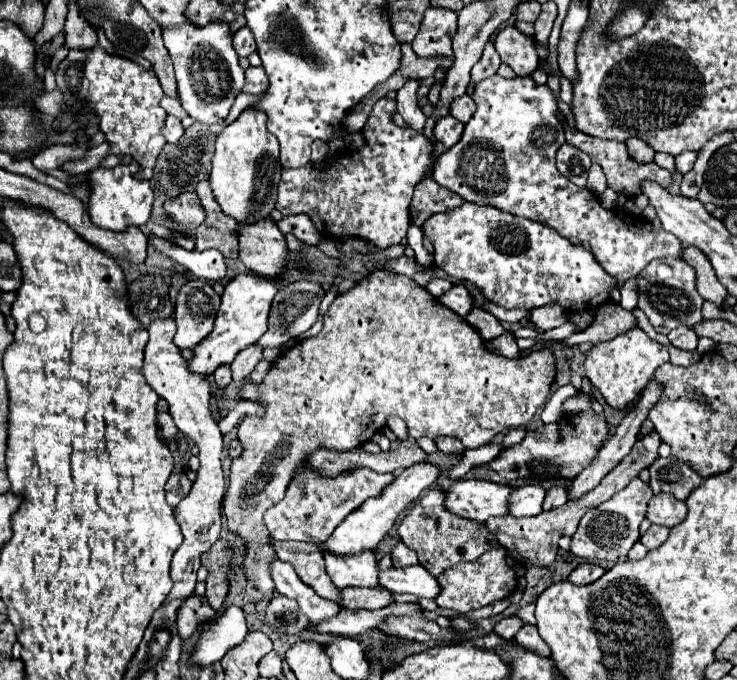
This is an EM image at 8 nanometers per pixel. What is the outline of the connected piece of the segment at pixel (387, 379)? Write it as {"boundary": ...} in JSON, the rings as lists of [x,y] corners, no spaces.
{"boundary":[[[371,272],[367,278],[363,278],[359,284],[355,284],[351,290],[347,290],[345,294],[337,294],[335,300],[331,302],[329,310],[325,312],[323,316],[323,328],[317,336],[313,338],[307,338],[307,340],[301,340],[297,342],[295,346],[291,346],[289,350],[285,350],[273,364],[271,364],[271,370],[267,372],[267,376],[263,378],[261,384],[255,384],[255,382],[247,382],[243,386],[239,386],[239,400],[249,400],[249,402],[259,402],[259,400],[265,400],[265,414],[263,416],[245,416],[239,424],[239,440],[243,440],[243,456],[233,460],[233,466],[231,466],[231,476],[229,476],[229,486],[227,486],[227,496],[223,498],[223,512],[225,512],[225,518],[227,518],[227,524],[229,524],[229,530],[237,536],[241,536],[247,544],[247,558],[245,558],[245,574],[255,582],[255,586],[263,592],[263,594],[271,594],[275,584],[271,580],[271,572],[269,572],[269,564],[261,564],[259,562],[259,556],[275,556],[273,548],[271,548],[271,536],[267,532],[267,526],[263,522],[263,514],[265,510],[269,510],[271,506],[275,506],[277,502],[283,500],[285,496],[285,490],[287,490],[287,484],[291,482],[293,474],[297,472],[297,468],[303,464],[303,460],[307,462],[307,456],[315,450],[315,448],[331,448],[331,450],[353,450],[353,448],[359,448],[363,446],[375,432],[379,432],[383,426],[385,426],[385,420],[387,416],[399,416],[401,420],[405,420],[407,424],[407,430],[409,430],[409,436],[411,438],[421,438],[421,436],[427,436],[427,438],[437,438],[437,436],[453,436],[453,438],[459,438],[463,442],[465,448],[479,448],[479,446],[485,446],[489,444],[499,432],[505,432],[509,428],[519,428],[523,424],[527,424],[533,414],[537,412],[537,408],[547,400],[549,392],[551,392],[551,384],[555,380],[555,354],[553,350],[537,350],[537,352],[531,352],[529,356],[525,358],[515,358],[515,360],[509,360],[509,358],[503,358],[503,356],[497,356],[497,354],[491,354],[483,348],[483,340],[481,336],[477,334],[475,328],[471,328],[461,316],[455,316],[455,312],[451,312],[449,308],[441,306],[435,302],[435,298],[425,292],[425,288],[421,288],[419,284],[415,284],[409,276],[399,276],[399,274],[393,274],[393,272]]]}

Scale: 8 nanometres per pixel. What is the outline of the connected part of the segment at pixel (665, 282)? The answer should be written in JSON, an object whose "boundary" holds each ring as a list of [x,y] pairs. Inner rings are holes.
{"boundary":[[[671,258],[653,260],[637,276],[637,282],[639,282],[639,308],[647,314],[649,322],[653,324],[657,332],[669,334],[671,330],[679,328],[679,324],[685,324],[691,328],[693,324],[703,320],[701,306],[705,300],[697,292],[695,270],[681,258],[679,260],[671,260]]]}

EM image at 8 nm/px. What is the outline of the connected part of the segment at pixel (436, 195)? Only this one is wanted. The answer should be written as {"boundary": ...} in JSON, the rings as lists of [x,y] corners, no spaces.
{"boundary":[[[431,176],[415,186],[415,194],[411,200],[411,222],[415,226],[423,226],[423,222],[439,212],[449,212],[451,208],[459,208],[463,200],[455,192],[441,188]]]}

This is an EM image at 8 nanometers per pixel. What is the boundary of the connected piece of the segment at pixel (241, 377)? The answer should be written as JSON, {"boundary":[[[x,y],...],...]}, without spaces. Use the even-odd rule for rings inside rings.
{"boundary":[[[251,344],[247,346],[243,352],[239,352],[231,364],[231,370],[233,370],[233,380],[235,382],[245,382],[251,374],[251,370],[255,368],[255,364],[263,358],[261,356],[263,348],[259,348],[259,344]]]}

